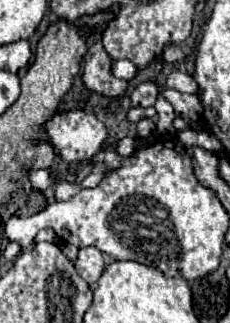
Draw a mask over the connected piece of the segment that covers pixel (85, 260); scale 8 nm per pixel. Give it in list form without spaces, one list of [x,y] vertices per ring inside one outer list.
[[[84,247],[78,251],[78,259],[76,259],[76,271],[80,273],[80,277],[84,281],[88,281],[90,285],[94,285],[98,281],[98,277],[104,271],[104,259],[102,253],[96,247]]]

